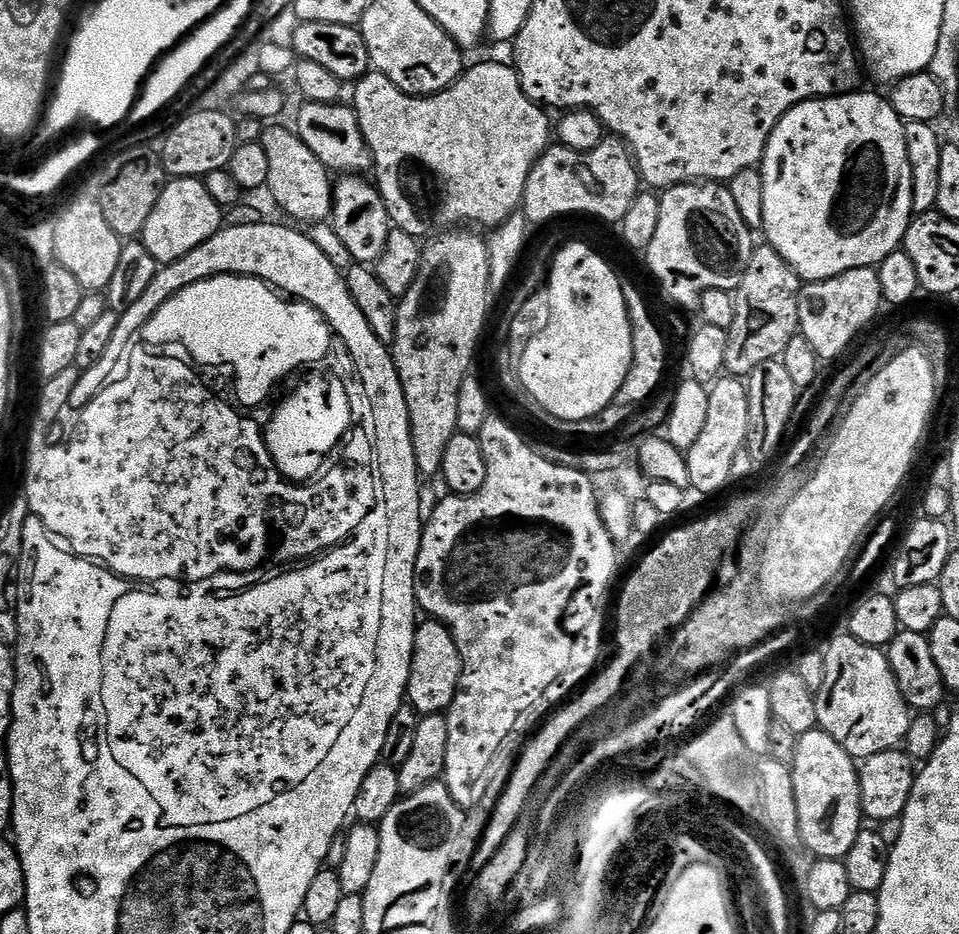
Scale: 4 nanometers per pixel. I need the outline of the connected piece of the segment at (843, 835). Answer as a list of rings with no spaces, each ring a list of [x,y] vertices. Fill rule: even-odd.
[[[807,732],[796,741],[796,753],[791,762],[794,778],[794,802],[798,806],[800,843],[809,848],[813,857],[822,860],[843,860],[854,846],[854,838],[862,831],[864,811],[860,797],[860,774],[852,759],[830,734]]]

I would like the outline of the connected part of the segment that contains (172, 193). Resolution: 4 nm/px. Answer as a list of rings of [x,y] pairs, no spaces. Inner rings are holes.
[[[169,179],[162,190],[162,198],[158,198],[158,206],[154,206],[154,214],[150,214],[146,222],[142,242],[156,259],[157,265],[163,266],[182,258],[182,254],[190,254],[194,246],[202,246],[206,238],[219,232],[225,223],[223,215],[225,216],[225,213],[220,204],[210,198],[210,190],[206,190],[203,179]]]

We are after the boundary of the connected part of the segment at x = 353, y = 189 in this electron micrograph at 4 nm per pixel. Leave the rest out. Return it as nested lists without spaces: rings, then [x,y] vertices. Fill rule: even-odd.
[[[344,174],[335,181],[330,225],[339,241],[349,250],[350,258],[355,263],[372,266],[382,254],[382,250],[386,250],[386,242],[394,225],[382,194],[364,179],[360,174]]]

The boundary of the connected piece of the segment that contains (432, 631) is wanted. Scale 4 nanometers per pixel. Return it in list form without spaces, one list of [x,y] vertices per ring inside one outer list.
[[[431,618],[425,621],[416,629],[416,649],[412,655],[406,700],[420,716],[434,716],[447,713],[454,702],[454,694],[460,685],[462,658],[448,627]]]

